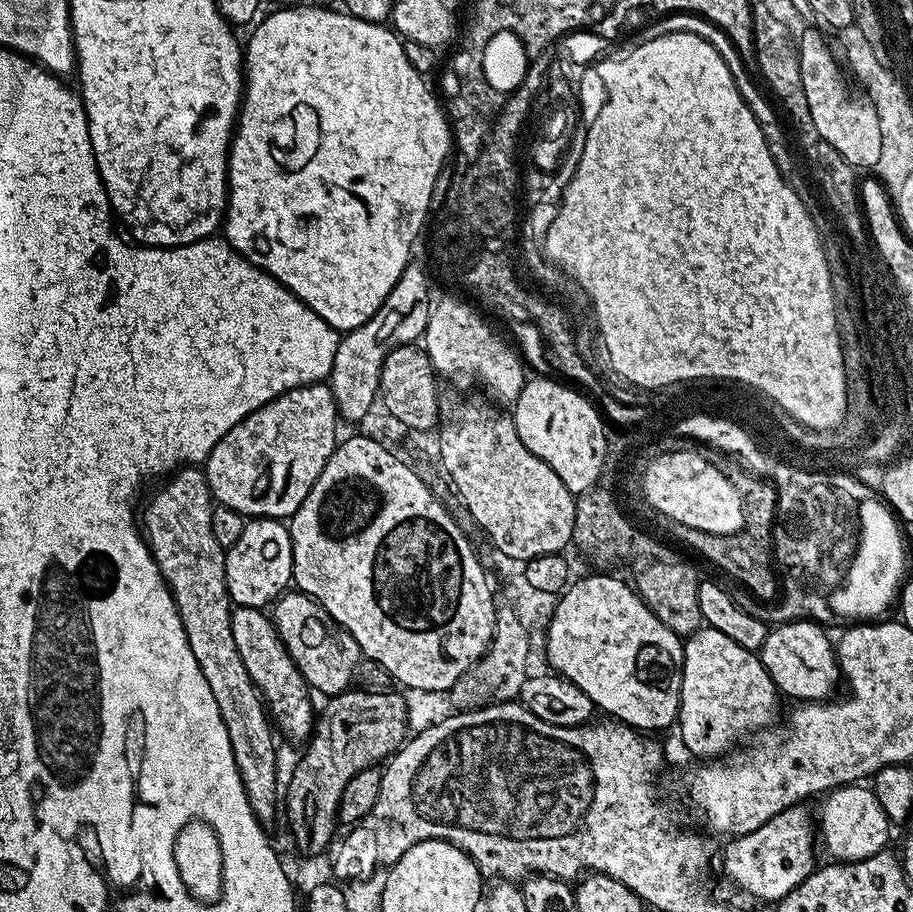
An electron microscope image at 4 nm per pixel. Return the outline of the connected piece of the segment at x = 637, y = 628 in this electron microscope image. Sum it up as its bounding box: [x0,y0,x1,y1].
[546,576,684,730]

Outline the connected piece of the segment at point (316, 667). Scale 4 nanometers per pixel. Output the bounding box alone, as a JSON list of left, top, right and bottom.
[272,590,363,698]

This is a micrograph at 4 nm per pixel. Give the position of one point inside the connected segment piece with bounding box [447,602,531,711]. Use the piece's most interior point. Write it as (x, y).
(503, 670)

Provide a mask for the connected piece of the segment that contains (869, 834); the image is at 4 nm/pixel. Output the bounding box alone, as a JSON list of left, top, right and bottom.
[818,786,890,862]

